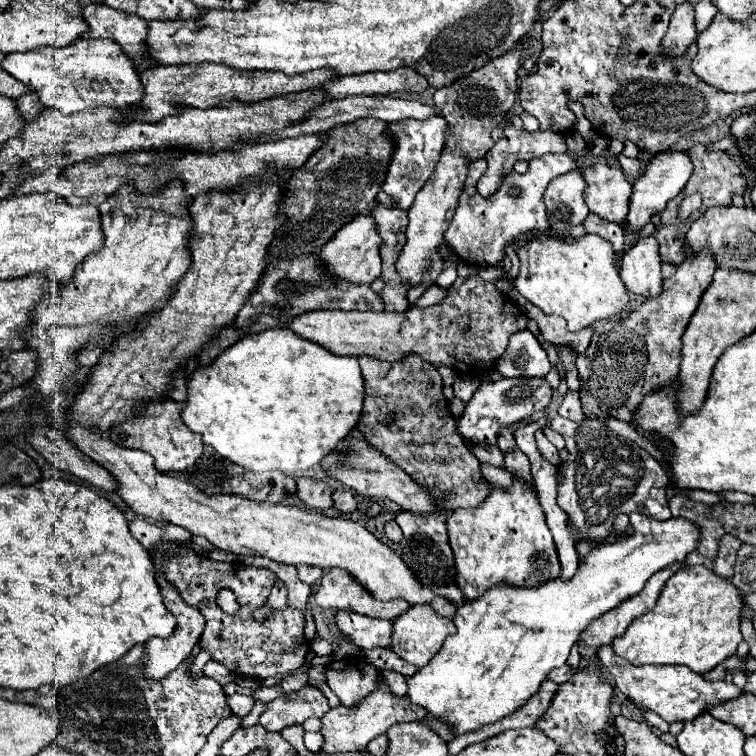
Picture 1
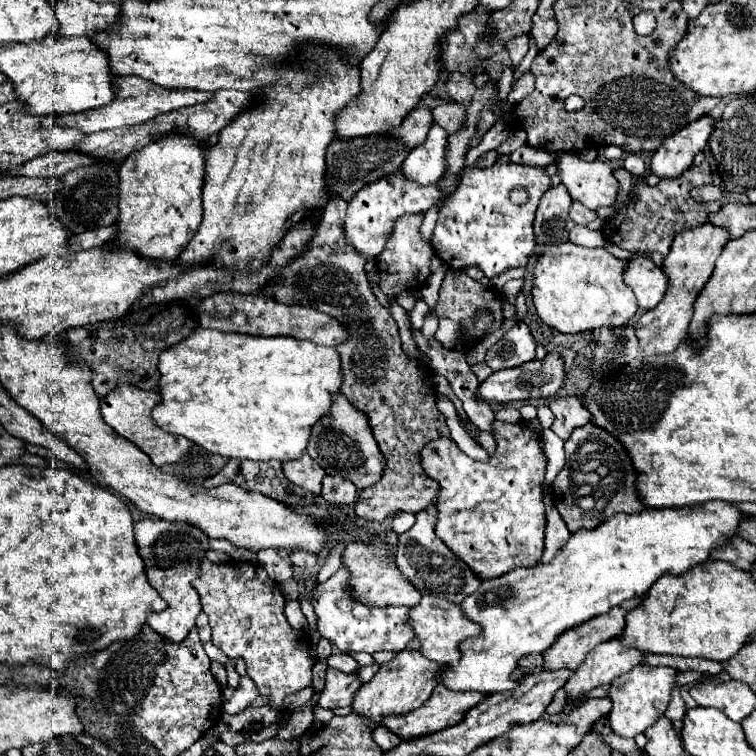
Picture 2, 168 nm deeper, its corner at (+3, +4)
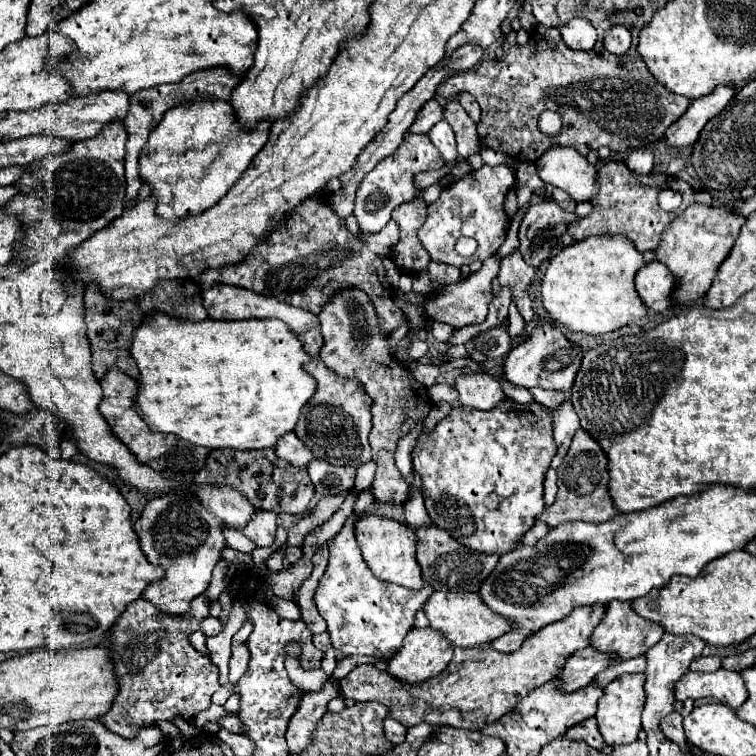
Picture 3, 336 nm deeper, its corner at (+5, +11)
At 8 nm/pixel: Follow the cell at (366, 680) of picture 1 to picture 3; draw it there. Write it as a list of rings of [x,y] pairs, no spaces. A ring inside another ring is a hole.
[[[327,681],[325,687],[317,693],[305,693],[301,697],[301,705],[299,711],[293,715],[293,719],[289,721],[287,727],[287,745],[289,745],[289,753],[301,753],[305,747],[311,745],[313,739],[313,729],[317,727],[317,721],[321,721],[321,717],[327,711],[327,703],[337,697],[337,687],[339,683],[335,681]]]

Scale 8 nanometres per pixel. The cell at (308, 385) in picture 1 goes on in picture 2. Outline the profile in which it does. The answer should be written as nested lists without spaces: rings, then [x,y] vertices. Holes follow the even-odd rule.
[[[197,328],[189,338],[159,356],[163,404],[153,410],[153,420],[169,434],[179,434],[205,450],[225,458],[249,460],[297,460],[307,450],[311,428],[333,404],[333,394],[341,392],[343,372],[339,352],[309,340],[291,336],[249,336]]]

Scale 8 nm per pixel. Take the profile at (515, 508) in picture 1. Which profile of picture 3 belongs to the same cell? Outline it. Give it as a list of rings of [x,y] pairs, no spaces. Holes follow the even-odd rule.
[[[503,399],[489,411],[473,407],[455,407],[445,419],[441,419],[433,431],[421,433],[411,453],[413,469],[423,479],[425,509],[433,523],[469,549],[481,553],[503,555],[517,547],[521,535],[533,527],[535,515],[543,513],[543,479],[549,469],[557,445],[553,441],[553,413],[537,403],[515,403]]]

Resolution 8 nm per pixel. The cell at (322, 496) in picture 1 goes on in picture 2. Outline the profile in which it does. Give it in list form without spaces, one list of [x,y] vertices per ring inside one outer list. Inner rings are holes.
[[[303,454],[299,460],[283,462],[283,470],[285,470],[285,476],[295,486],[301,486],[315,496],[321,494],[321,480],[325,476],[325,470],[309,454]]]

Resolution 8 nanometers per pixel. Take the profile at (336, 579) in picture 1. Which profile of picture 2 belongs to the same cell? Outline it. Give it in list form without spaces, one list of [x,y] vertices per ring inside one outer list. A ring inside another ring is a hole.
[[[373,540],[369,544],[365,542],[353,542],[347,544],[343,556],[341,556],[343,566],[351,572],[351,580],[347,582],[347,592],[355,596],[361,604],[371,604],[371,606],[415,606],[421,600],[421,594],[415,586],[409,584],[409,580],[403,578],[399,572],[397,564],[391,560],[391,550],[381,542]]]

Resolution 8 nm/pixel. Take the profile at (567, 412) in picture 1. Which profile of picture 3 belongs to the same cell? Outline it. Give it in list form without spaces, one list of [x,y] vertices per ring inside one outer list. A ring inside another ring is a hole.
[[[565,401],[559,411],[553,413],[555,421],[553,421],[553,435],[555,435],[555,443],[557,443],[557,455],[551,459],[551,467],[557,469],[565,457],[565,451],[569,449],[571,445],[571,439],[575,435],[575,431],[579,429],[579,417],[577,413],[573,411],[573,405],[569,401]]]

